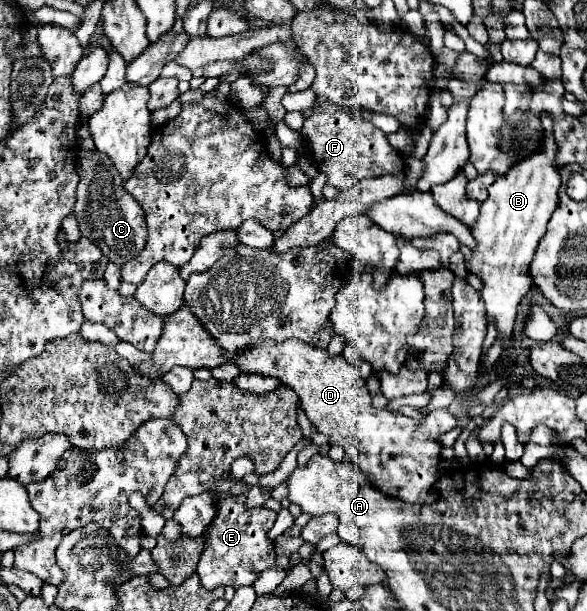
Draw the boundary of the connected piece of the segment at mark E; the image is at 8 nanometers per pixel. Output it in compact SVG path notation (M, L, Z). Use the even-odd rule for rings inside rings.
M223 474L215 480L211 492L215 494L215 504L217 504L217 516L211 520L211 524L207 526L205 536L205 548L201 554L201 560L197 564L197 574L201 578L201 584L209 590L217 588L217 586L247 586L253 584L255 578L267 570L275 566L275 546L269 540L267 532L271 530L271 526L275 524L277 514L269 508L247 508L245 498L249 494L249 484L245 480L237 480L233 474ZM239 484L241 486L241 494L233 496L231 494L231 486Z

